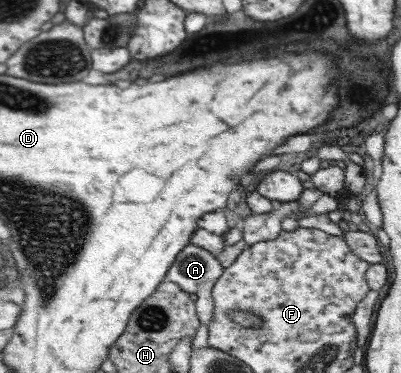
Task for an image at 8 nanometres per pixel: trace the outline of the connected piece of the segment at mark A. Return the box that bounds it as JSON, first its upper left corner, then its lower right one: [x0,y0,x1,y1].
[166,243,221,327]

